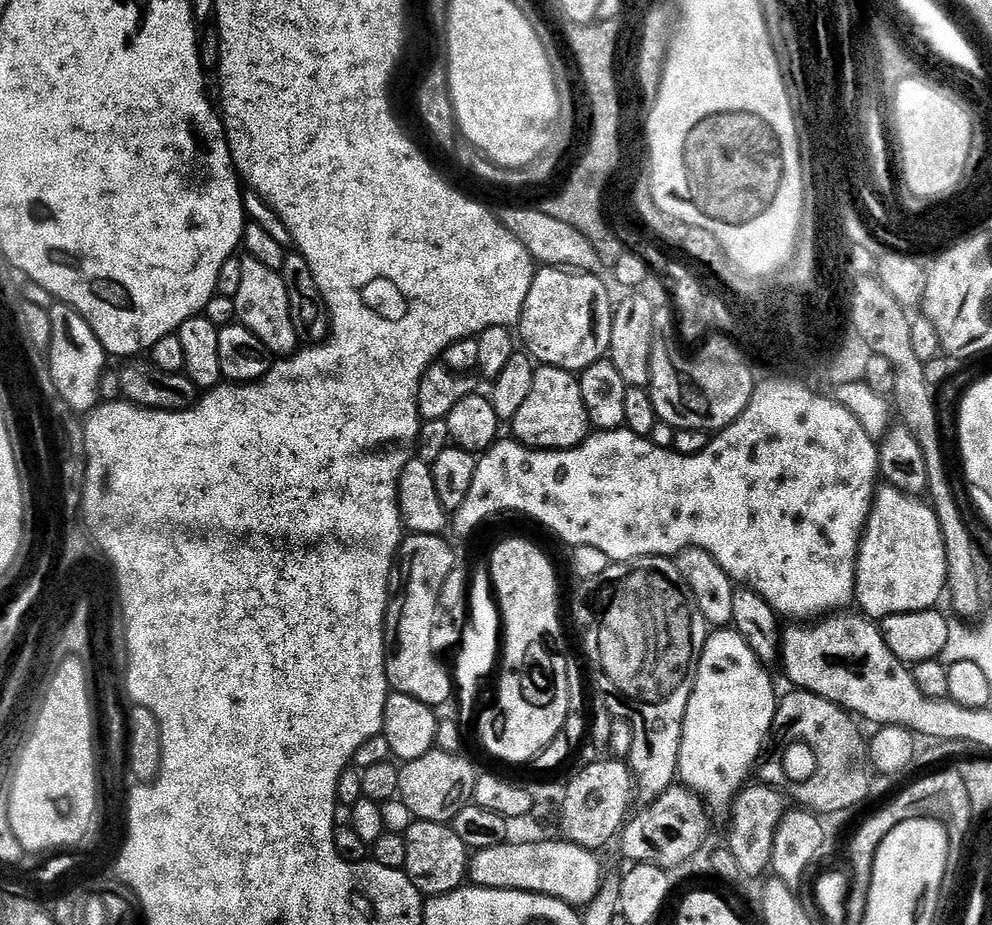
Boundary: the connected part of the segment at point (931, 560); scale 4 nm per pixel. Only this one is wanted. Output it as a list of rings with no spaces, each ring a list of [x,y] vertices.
[[[891,486],[877,487],[872,501],[872,512],[864,535],[860,537],[860,552],[856,556],[856,595],[855,603],[860,603],[863,615],[879,622],[887,616],[921,612],[936,608],[941,596],[945,595],[948,582],[946,570],[946,546],[942,542],[942,526],[938,526],[936,509],[927,499],[919,495],[903,492]]]

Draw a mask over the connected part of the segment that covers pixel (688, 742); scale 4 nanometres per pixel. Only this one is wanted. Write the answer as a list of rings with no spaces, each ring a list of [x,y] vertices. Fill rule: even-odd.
[[[735,630],[713,631],[700,655],[696,685],[686,706],[678,776],[687,787],[716,804],[731,805],[765,751],[764,739],[769,739],[772,730],[778,695],[764,668]]]

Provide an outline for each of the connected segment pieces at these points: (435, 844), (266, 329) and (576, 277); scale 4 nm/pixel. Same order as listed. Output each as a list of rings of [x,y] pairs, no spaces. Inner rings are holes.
[[[436,818],[413,819],[410,830],[402,833],[406,838],[406,866],[403,871],[408,873],[416,889],[428,898],[465,887],[470,876],[470,850],[447,823],[440,823],[444,822]]]
[[[245,255],[242,262],[242,287],[235,296],[236,320],[245,324],[277,357],[295,353],[298,337],[294,330],[294,318],[290,318],[290,298],[286,294],[283,275],[270,266],[262,266],[254,257]]]
[[[547,266],[537,271],[518,325],[519,339],[537,365],[579,374],[608,356],[614,296],[612,300],[598,277],[590,272]]]

